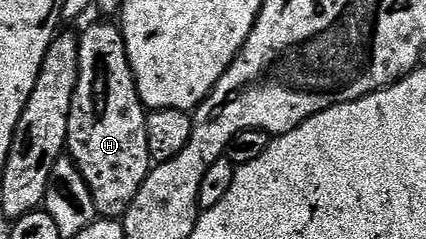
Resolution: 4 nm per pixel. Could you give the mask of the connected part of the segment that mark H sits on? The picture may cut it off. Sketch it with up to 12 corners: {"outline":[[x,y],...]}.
{"outline":[[120,25],[79,34],[67,154],[120,219],[151,169]]}

